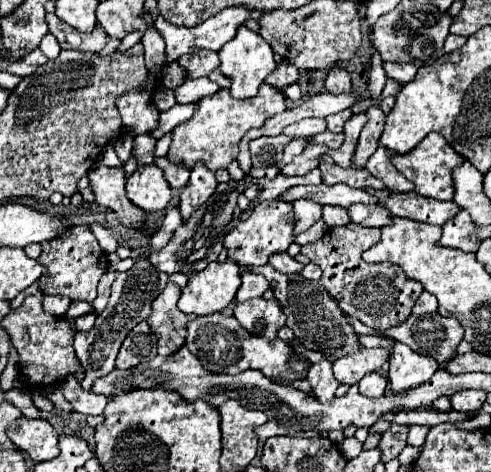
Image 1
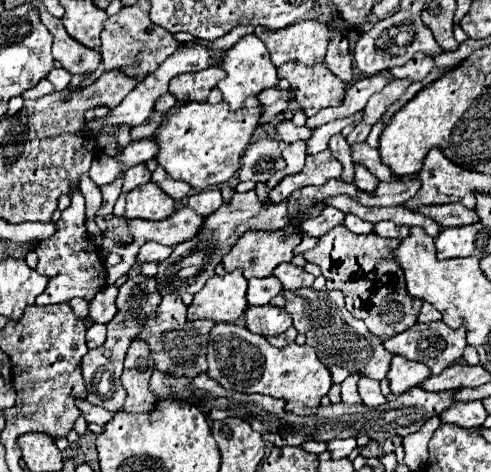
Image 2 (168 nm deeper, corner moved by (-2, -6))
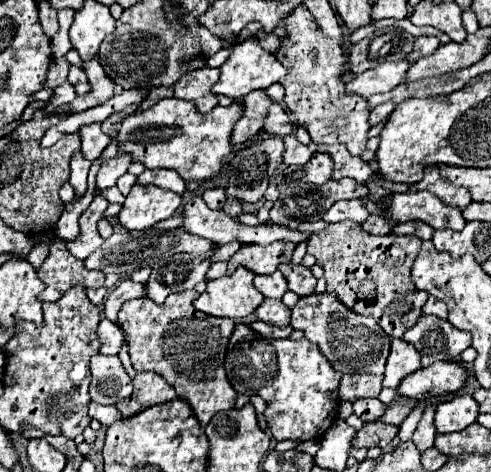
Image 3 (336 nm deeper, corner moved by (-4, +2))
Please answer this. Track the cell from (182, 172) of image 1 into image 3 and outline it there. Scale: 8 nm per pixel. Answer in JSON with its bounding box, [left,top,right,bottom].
[138,170,186,194]

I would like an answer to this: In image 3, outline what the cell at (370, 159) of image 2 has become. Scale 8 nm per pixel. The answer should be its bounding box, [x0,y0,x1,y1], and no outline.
[276,6,368,156]

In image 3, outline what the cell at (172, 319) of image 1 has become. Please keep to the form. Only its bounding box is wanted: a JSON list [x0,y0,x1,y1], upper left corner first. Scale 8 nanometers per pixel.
[118,290,236,426]

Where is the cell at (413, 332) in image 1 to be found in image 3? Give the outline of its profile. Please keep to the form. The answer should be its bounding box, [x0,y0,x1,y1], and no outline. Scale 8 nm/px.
[402,314,470,366]

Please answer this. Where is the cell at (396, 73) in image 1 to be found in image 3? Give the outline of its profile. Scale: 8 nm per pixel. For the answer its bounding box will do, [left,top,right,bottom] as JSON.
[406,36,440,62]

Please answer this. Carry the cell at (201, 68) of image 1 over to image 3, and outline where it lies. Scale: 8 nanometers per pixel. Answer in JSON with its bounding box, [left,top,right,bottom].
[174,68,220,112]

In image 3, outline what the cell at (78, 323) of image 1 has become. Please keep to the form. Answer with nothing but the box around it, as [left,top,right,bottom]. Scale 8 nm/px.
[98,316,122,354]

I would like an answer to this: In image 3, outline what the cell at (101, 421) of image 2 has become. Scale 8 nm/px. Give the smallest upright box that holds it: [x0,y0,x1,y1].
[88,402,122,426]

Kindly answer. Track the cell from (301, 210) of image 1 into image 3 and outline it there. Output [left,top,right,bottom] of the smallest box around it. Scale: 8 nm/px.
[322,200,370,224]

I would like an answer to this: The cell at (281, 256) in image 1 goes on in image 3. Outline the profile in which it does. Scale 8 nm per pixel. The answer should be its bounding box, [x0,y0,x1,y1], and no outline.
[278,264,316,296]

